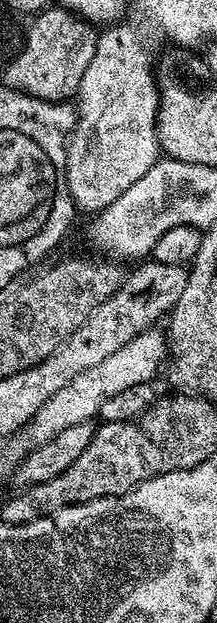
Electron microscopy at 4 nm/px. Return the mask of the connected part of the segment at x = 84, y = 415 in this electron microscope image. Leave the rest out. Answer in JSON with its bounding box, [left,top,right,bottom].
[28,327,168,445]

